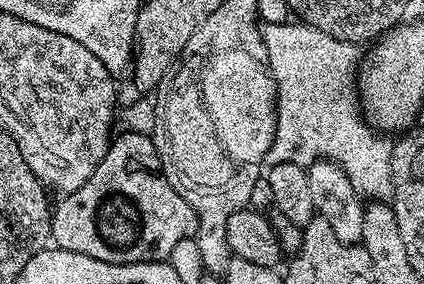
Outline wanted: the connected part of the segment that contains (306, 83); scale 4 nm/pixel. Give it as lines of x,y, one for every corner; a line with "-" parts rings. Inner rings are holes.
288,20
283,23
264,23
261,39
267,48
269,70
277,89
277,123
271,148
265,157
269,166
275,164
299,164
308,167
313,162
334,162
343,168
347,180
362,199
388,203
393,196
391,156
393,142
384,133
373,129
361,112
359,101
359,67
363,62
358,43
335,40
319,28
311,28
306,22

